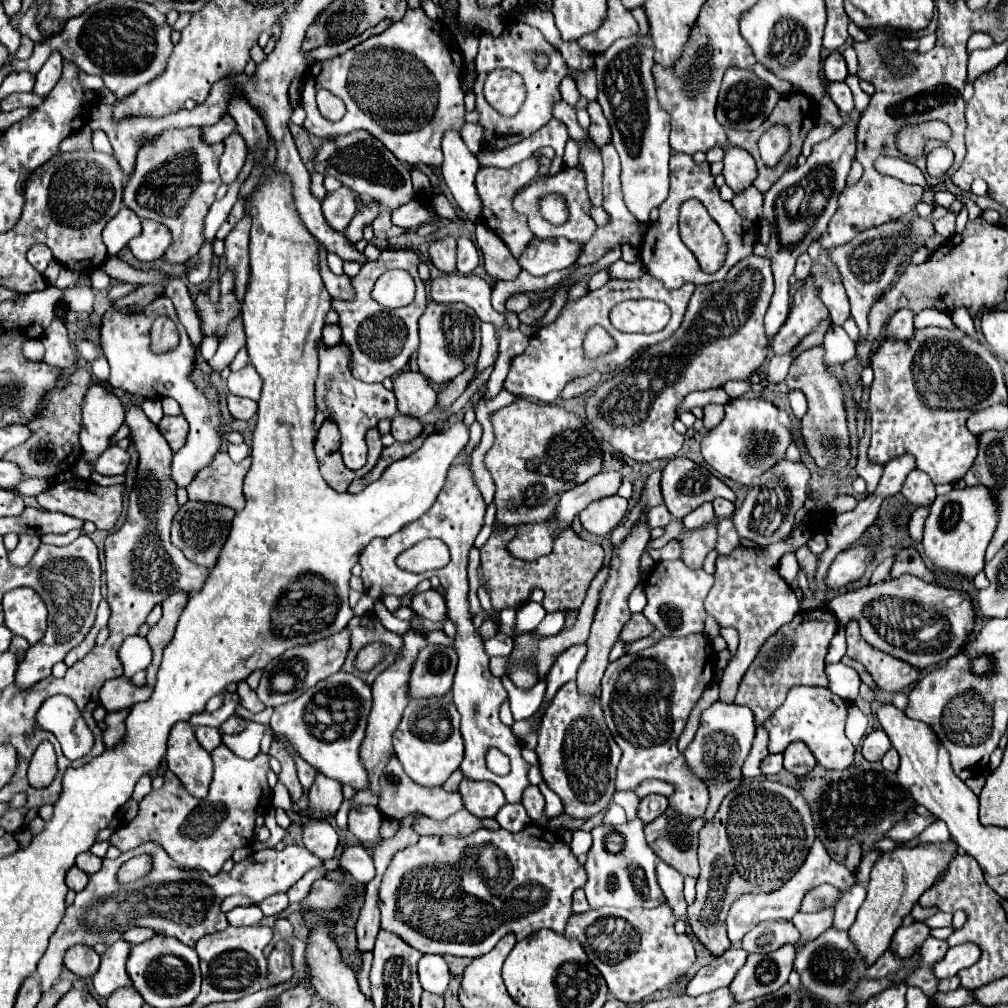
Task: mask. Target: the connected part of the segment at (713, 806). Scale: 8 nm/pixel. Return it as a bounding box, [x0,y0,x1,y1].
[704,780,738,822]

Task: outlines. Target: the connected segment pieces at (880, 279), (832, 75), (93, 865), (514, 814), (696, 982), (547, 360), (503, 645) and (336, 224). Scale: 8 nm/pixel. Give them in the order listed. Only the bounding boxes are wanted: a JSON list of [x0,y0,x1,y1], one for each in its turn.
[[830,218,936,340],[824,52,848,82],[76,852,100,874],[496,804,532,832],[686,948,748,996],[504,272,694,404],[484,632,514,658],[322,186,356,232]]

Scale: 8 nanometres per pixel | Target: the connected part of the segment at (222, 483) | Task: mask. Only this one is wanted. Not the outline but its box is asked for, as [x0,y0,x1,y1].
[186,450,250,512]

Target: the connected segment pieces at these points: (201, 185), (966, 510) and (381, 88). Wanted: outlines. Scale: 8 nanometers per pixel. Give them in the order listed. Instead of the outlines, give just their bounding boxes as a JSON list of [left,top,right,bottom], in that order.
[[124,128,224,264],[924,486,996,578],[302,8,466,168]]

